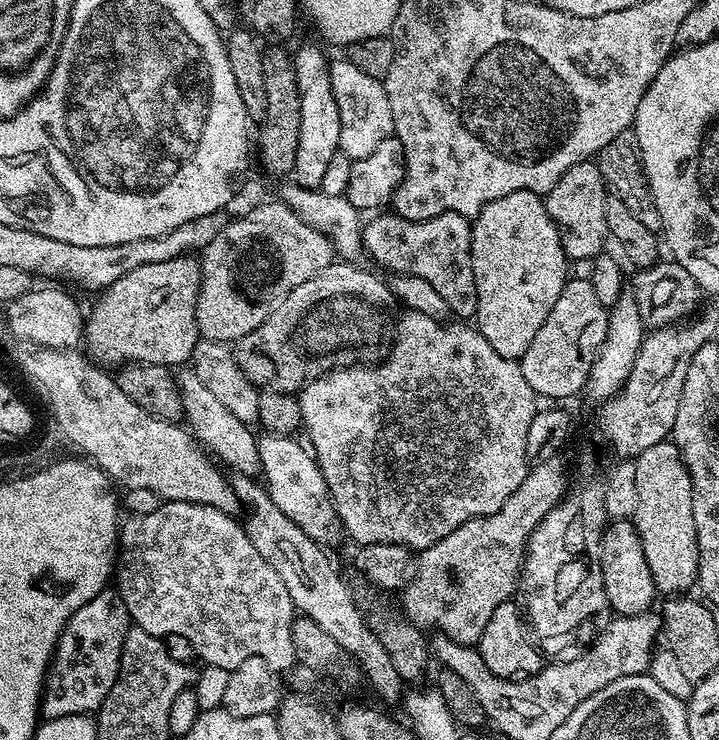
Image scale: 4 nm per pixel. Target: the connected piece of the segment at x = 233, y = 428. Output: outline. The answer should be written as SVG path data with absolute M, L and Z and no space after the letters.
M184 371L176 376L176 384L182 394L184 420L196 427L196 432L194 430L195 439L221 465L229 464L233 468L233 473L255 477L260 472L260 445L257 433L252 433L253 429L249 425L234 418L234 414L230 414L230 410L226 410L226 406L222 406L222 402L218 402L218 398L214 398L214 394L210 394L210 390L206 390L202 378L198 378L195 372Z

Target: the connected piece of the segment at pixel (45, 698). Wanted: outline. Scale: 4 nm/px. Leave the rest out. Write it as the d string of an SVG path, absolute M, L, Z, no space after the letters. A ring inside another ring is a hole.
M105 590L90 598L68 619L42 693L42 712L47 719L92 714L99 709L119 677L129 627L128 607L116 590Z

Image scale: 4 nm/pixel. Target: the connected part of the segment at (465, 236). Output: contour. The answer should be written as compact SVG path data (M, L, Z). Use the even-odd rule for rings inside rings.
M443 212L441 216L435 216L429 220L408 220L406 217L393 214L376 214L372 220L363 225L364 251L371 255L384 268L390 268L393 273L402 275L416 275L424 278L434 286L434 290L442 296L449 309L458 312L462 316L476 316L477 295L475 287L469 286L468 282L473 279L471 266L471 242L472 224L469 217L460 216L456 212Z

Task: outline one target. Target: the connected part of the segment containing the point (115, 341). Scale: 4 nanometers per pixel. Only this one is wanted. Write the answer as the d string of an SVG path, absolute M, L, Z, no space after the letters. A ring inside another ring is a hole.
M189 254L170 258L170 262L150 262L150 266L138 266L138 270L130 270L130 274L122 274L122 278L115 280L110 287L103 289L100 301L92 308L92 313L88 312L86 319L83 321L83 343L88 343L87 355L91 357L97 365L123 366L130 363L137 364L162 364L165 366L177 366L176 364L187 365L192 358L192 351L196 349L197 340L201 339L199 326L196 324L196 304L199 301L201 282L201 261L195 255Z

